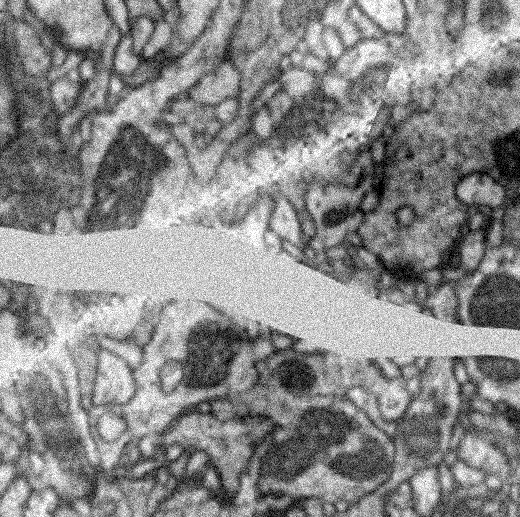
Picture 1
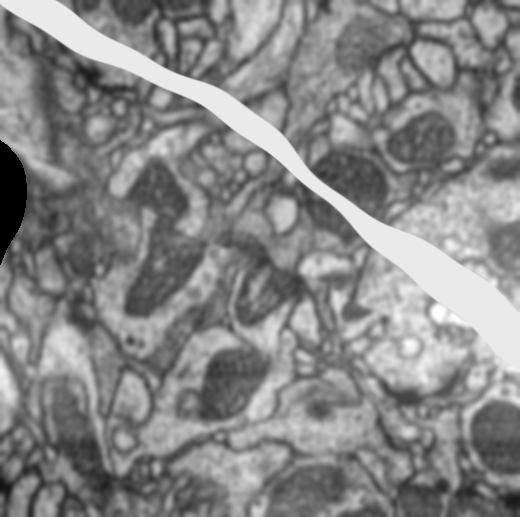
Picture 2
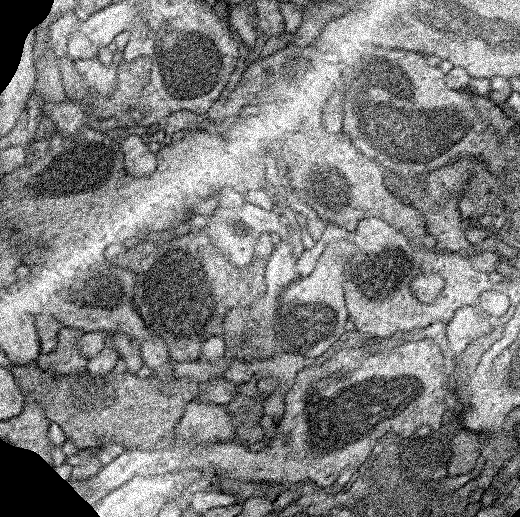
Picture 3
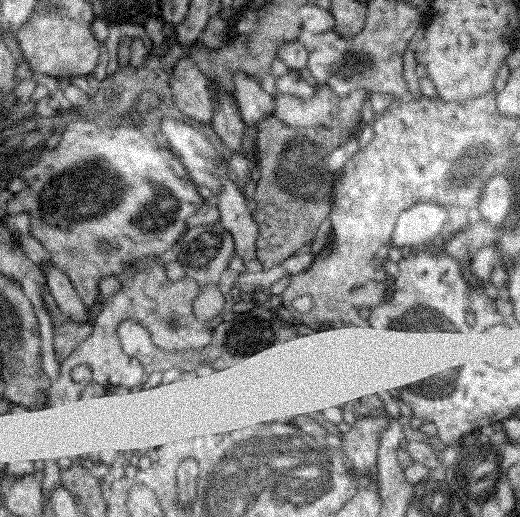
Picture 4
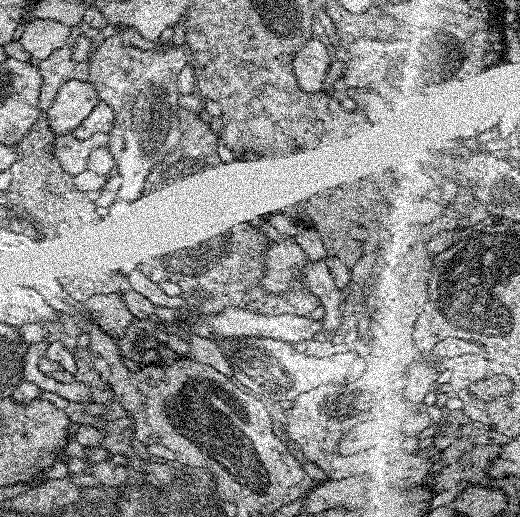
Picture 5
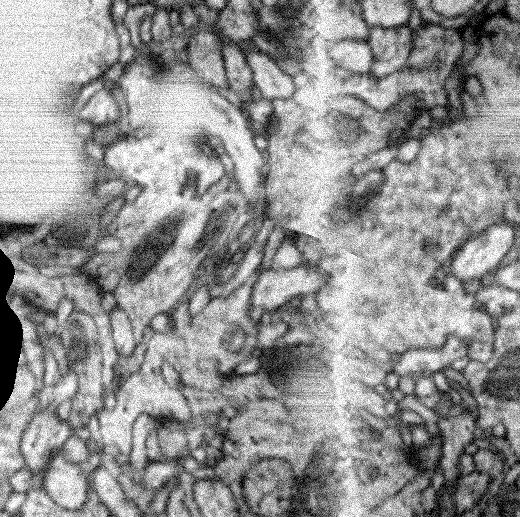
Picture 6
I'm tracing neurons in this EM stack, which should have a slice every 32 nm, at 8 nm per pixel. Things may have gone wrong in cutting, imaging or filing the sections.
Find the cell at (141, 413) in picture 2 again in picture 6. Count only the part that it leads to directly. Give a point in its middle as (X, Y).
(123, 336)

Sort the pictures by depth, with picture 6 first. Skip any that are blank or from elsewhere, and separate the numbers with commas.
6, 4, 5, 3, 1, 2

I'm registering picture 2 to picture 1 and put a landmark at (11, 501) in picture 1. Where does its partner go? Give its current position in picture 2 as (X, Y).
(21, 489)

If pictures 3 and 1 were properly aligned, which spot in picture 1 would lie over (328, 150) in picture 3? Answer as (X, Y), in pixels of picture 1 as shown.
(340, 371)

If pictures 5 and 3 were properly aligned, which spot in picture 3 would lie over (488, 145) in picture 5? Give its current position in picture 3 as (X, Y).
(251, 57)

